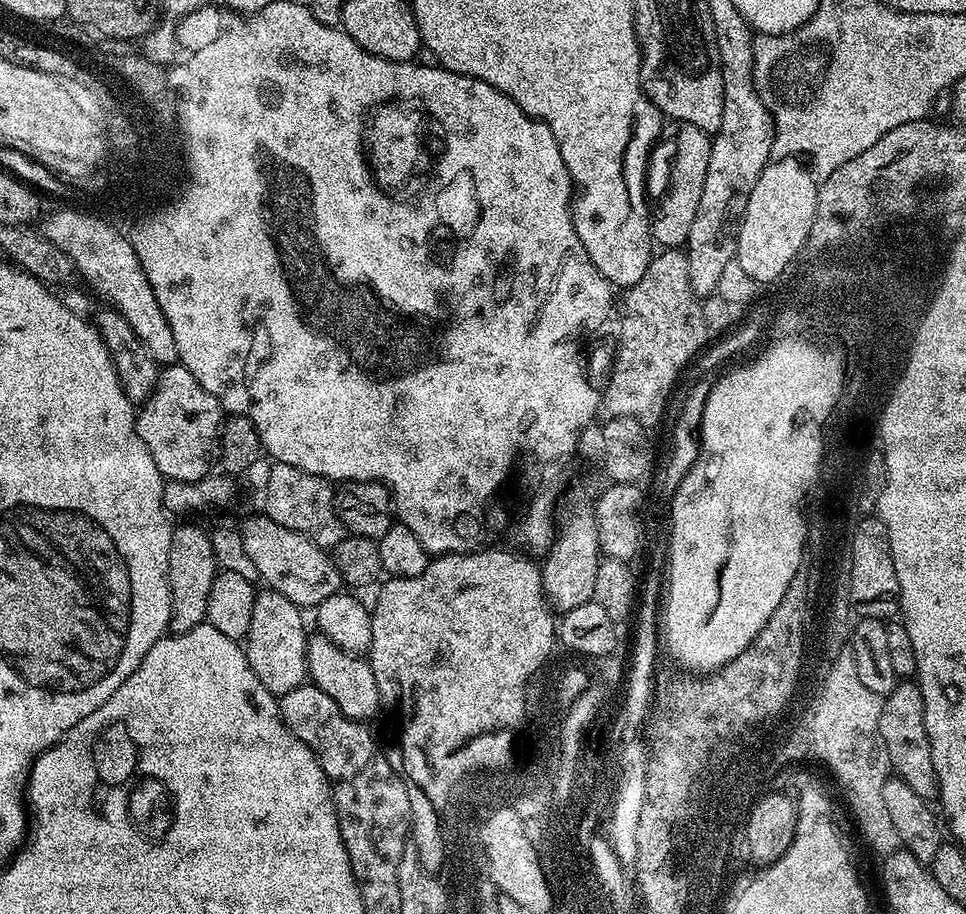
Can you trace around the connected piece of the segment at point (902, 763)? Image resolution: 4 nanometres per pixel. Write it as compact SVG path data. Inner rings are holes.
M900 682L893 692L883 697L884 709L880 719L880 737L882 738L895 775L914 790L924 800L932 802L937 799L936 771L932 761L932 747L926 730L924 699L920 693L919 683Z

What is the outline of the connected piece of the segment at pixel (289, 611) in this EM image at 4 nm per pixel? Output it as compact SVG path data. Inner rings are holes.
M265 587L254 598L254 614L250 614L250 630L242 641L244 657L252 661L254 674L260 677L262 686L276 697L301 687L308 676L307 631L300 629L302 609L292 604L290 598Z

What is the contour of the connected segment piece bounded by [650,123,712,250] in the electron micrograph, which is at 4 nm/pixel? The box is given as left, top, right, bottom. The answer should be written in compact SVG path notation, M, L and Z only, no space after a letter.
M677 123L676 128L676 157L672 160L672 177L668 180L668 193L660 204L660 209L655 209L651 217L653 241L661 249L683 249L688 243L690 222L694 222L694 214L698 214L698 202L702 202L702 186L706 186L706 169L710 167L710 150L712 149L712 136L707 132L698 130L698 126Z

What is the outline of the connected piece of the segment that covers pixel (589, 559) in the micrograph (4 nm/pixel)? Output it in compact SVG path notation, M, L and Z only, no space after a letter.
M595 511L572 512L559 525L556 541L548 555L543 557L540 577L544 583L544 595L557 613L563 614L583 604L593 603L594 578L602 559L600 535Z

